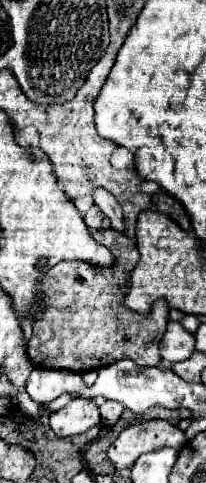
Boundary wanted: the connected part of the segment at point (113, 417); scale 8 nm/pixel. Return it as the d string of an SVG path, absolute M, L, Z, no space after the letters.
M106 401L106 403L100 407L104 425L114 425L114 423L120 419L122 411L124 411L124 405L118 405L116 401Z

